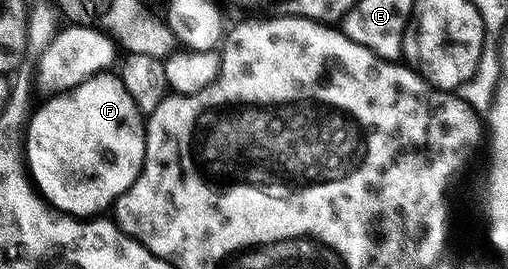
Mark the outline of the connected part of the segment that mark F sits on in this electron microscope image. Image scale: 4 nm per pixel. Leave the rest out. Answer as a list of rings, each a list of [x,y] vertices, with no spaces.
[[[101,73],[99,75],[91,75],[86,81],[82,81],[76,87],[70,88],[68,91],[62,91],[59,95],[53,95],[43,100],[44,104],[37,106],[31,112],[30,118],[26,124],[26,166],[29,176],[36,188],[45,199],[48,200],[50,206],[55,207],[57,211],[64,212],[65,215],[75,215],[77,217],[96,217],[113,206],[122,193],[126,193],[126,189],[130,189],[130,185],[134,185],[134,181],[139,177],[141,169],[144,167],[144,133],[146,130],[146,119],[141,114],[138,105],[135,104],[134,98],[127,92],[126,85],[123,84],[121,76],[114,73]]]

